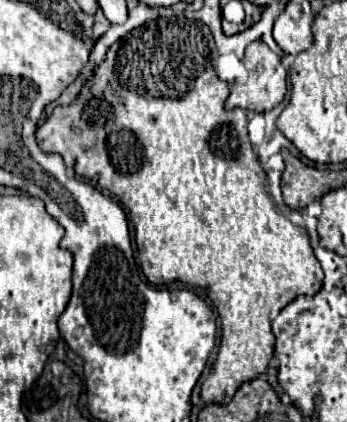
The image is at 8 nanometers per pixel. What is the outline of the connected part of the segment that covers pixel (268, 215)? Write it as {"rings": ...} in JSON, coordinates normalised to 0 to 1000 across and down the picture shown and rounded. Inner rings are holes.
{"rings":[[[496,38],[496,43],[450,43],[403,66],[386,66],[380,76],[369,76],[357,90],[346,90],[317,114],[300,156],[282,161],[288,175],[277,180],[259,218],[242,223],[242,232],[219,232],[202,251],[156,256],[150,275],[138,275],[138,284],[104,308],[104,332],[127,360],[173,365],[184,374],[184,389],[196,398],[213,398],[213,408],[231,422],[242,422],[242,427],[277,422],[288,445],[305,445],[323,464],[334,464],[352,479],[352,488],[369,498],[375,521],[386,526],[395,616],[409,630],[415,654],[427,654],[432,673],[461,678],[461,673],[513,664],[513,668],[530,668],[548,678],[582,678],[605,697],[605,711],[617,716],[617,725],[640,754],[640,815],[628,829],[628,848],[622,848],[599,896],[582,910],[576,943],[594,957],[657,957],[657,948],[669,948],[669,938],[692,919],[692,910],[720,905],[744,886],[755,886],[767,877],[778,848],[790,844],[795,801],[784,791],[784,758],[847,706],[859,706],[870,697],[905,701],[928,682],[934,654],[928,654],[922,621],[911,616],[911,607],[899,597],[882,540],[870,536],[870,545],[865,545],[865,536],[853,536],[830,517],[818,517],[795,498],[784,469],[767,460],[767,450],[761,450],[767,408],[761,408],[749,379],[732,370],[726,341],[715,332],[709,261],[646,261],[646,242],[663,223],[663,209],[651,194],[640,194],[622,180],[617,137],[622,137],[622,109],[617,109],[611,81],[605,81],[599,62],[576,57],[571,47],[548,47],[536,38],[519,38],[519,43]]]}

